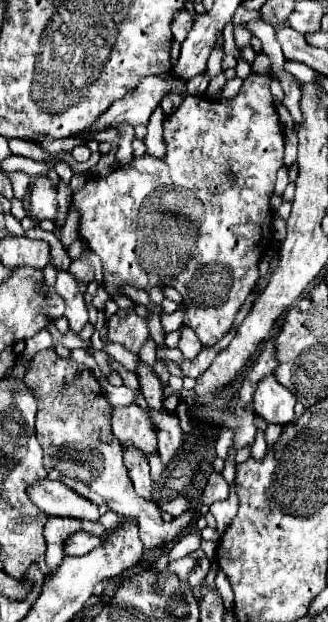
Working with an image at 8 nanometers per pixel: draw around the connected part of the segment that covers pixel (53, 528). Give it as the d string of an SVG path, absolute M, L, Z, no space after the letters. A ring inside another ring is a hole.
M50 516L44 528L44 538L48 544L46 550L46 566L50 570L50 576L56 574L60 562L64 560L64 542L68 540L68 536L76 534L78 530L82 530L82 522L74 520L74 518L56 518Z

